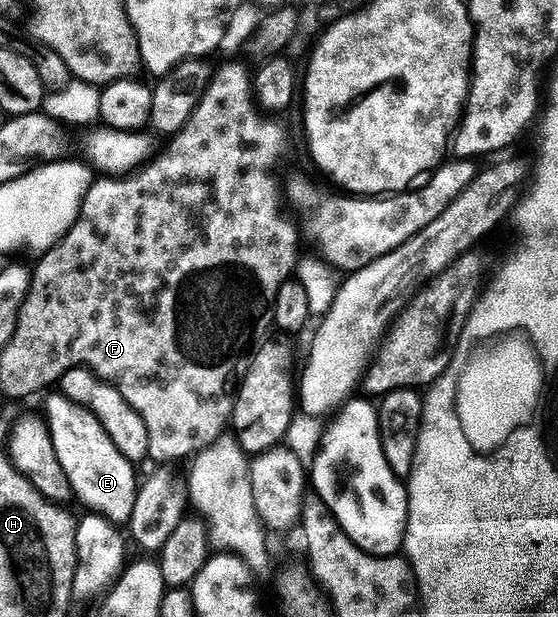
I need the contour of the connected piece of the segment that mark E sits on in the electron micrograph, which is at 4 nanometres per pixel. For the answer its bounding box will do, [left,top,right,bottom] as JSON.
[45,392,139,524]

